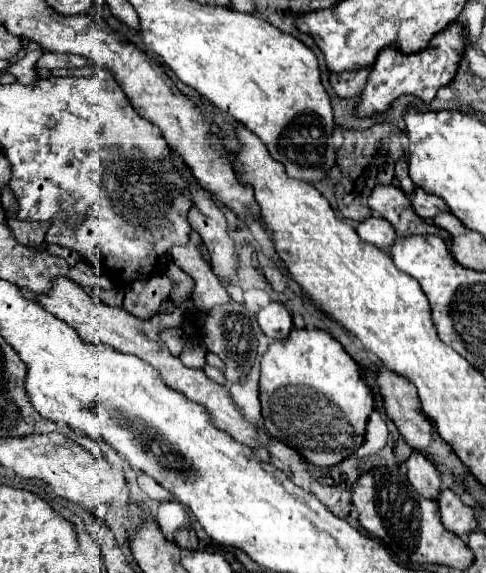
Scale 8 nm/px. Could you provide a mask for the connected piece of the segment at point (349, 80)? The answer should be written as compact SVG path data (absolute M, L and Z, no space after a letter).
M361 68L361 70L353 70L353 72L341 72L341 74L331 74L331 86L333 90L343 96L343 98L359 98L365 82L369 78L371 68Z

